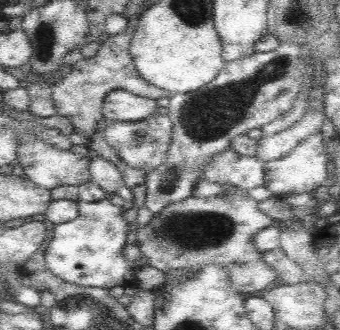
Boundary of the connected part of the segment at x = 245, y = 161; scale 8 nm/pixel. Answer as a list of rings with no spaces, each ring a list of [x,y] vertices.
[[[232,149],[214,156],[206,164],[201,180],[218,182],[221,185],[231,184],[242,189],[264,185],[264,161],[257,156],[240,156]]]

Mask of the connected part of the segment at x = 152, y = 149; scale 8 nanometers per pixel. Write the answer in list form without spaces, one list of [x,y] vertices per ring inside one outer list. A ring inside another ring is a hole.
[[[151,114],[145,120],[137,122],[114,122],[105,130],[105,137],[108,144],[114,148],[118,156],[126,161],[126,164],[134,168],[140,168],[148,172],[157,166],[160,166],[167,157],[168,147],[171,143],[172,122],[168,116],[162,114]]]

